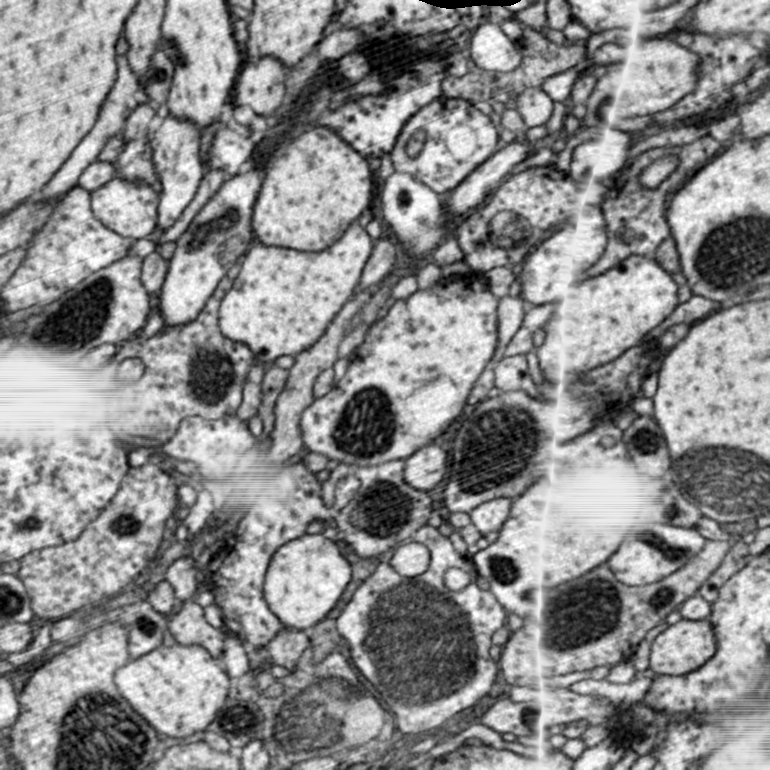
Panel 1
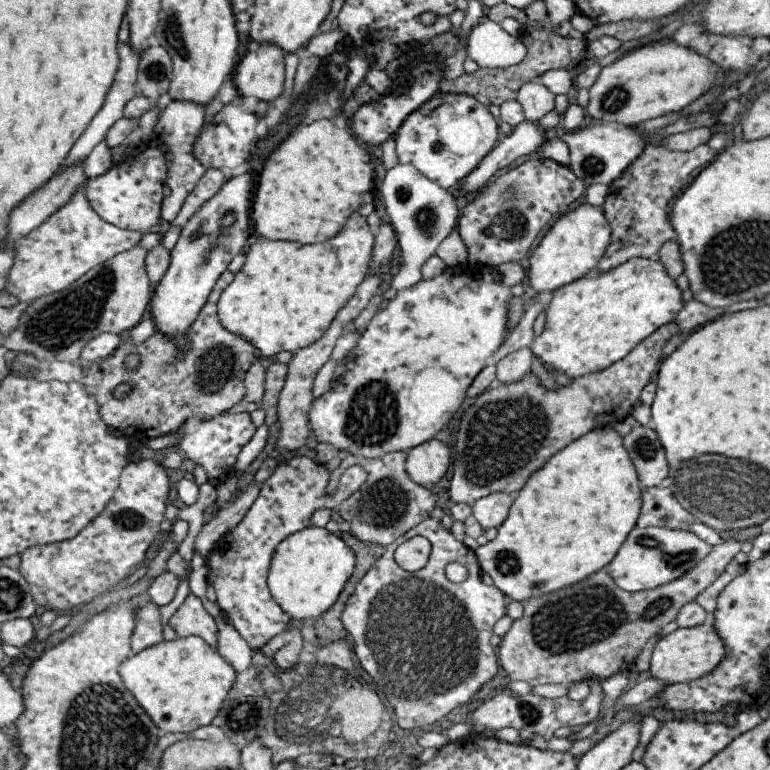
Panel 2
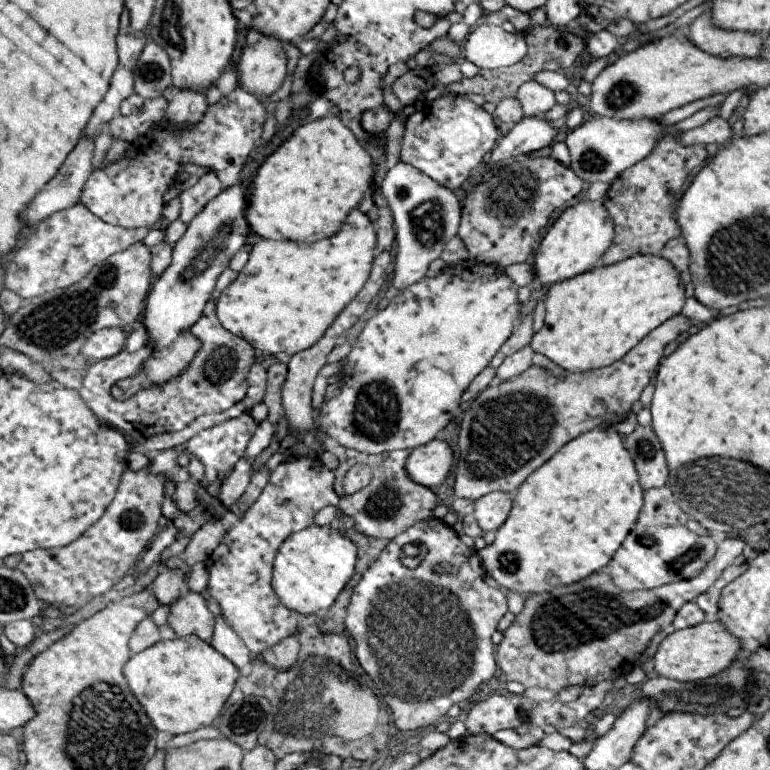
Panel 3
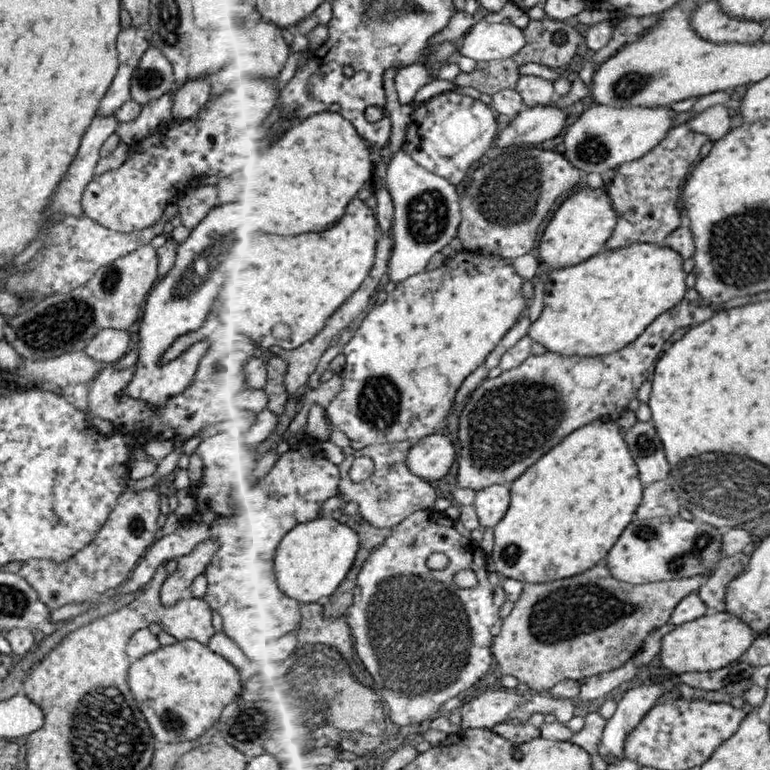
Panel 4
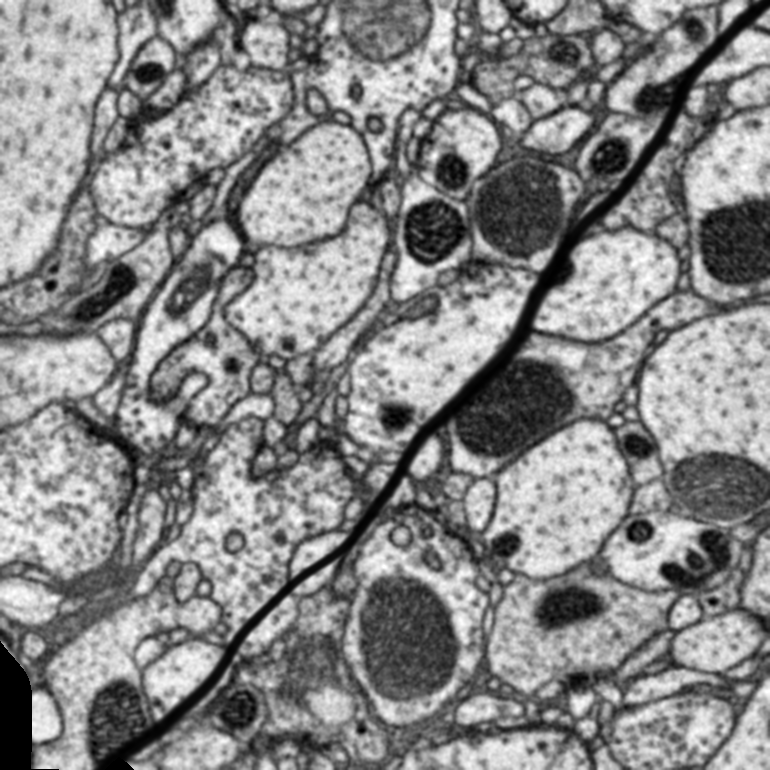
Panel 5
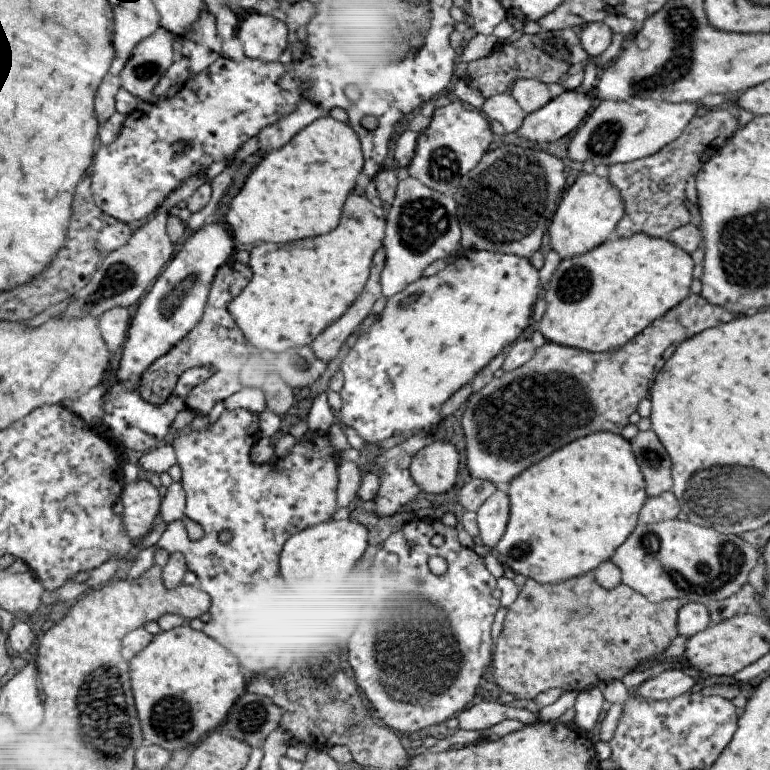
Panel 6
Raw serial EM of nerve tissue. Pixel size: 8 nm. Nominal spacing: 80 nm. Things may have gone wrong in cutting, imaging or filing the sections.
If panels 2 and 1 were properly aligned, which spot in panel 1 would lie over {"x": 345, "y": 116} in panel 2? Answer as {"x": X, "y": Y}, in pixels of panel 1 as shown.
{"x": 344, "y": 122}

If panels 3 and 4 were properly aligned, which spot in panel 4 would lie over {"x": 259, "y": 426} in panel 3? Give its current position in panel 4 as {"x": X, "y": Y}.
{"x": 257, "y": 419}

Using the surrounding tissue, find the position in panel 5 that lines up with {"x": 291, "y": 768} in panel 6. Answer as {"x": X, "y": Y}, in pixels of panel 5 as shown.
{"x": 284, "y": 762}

